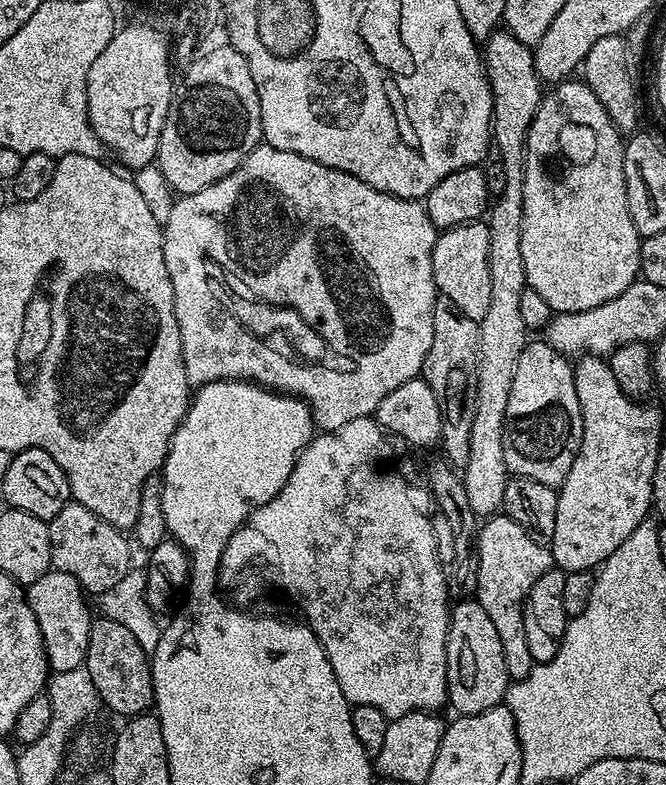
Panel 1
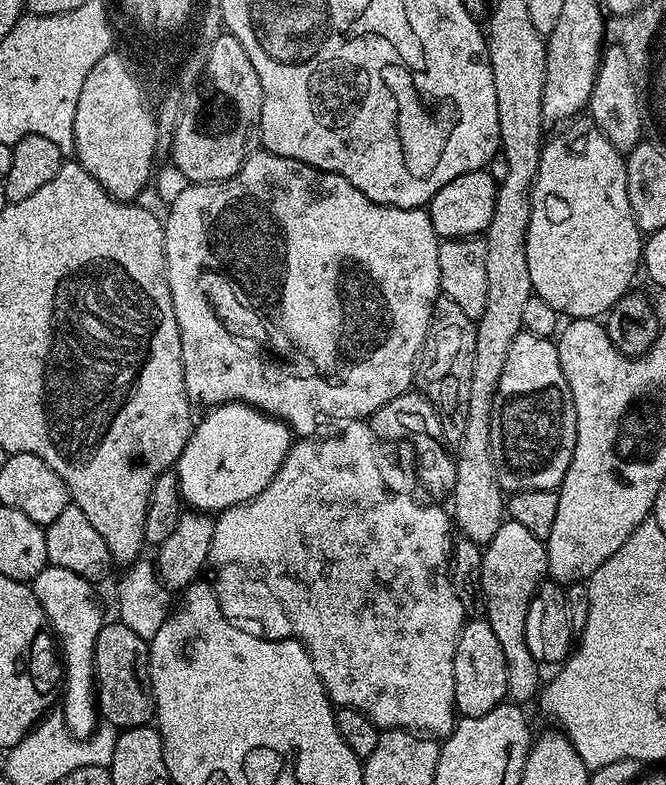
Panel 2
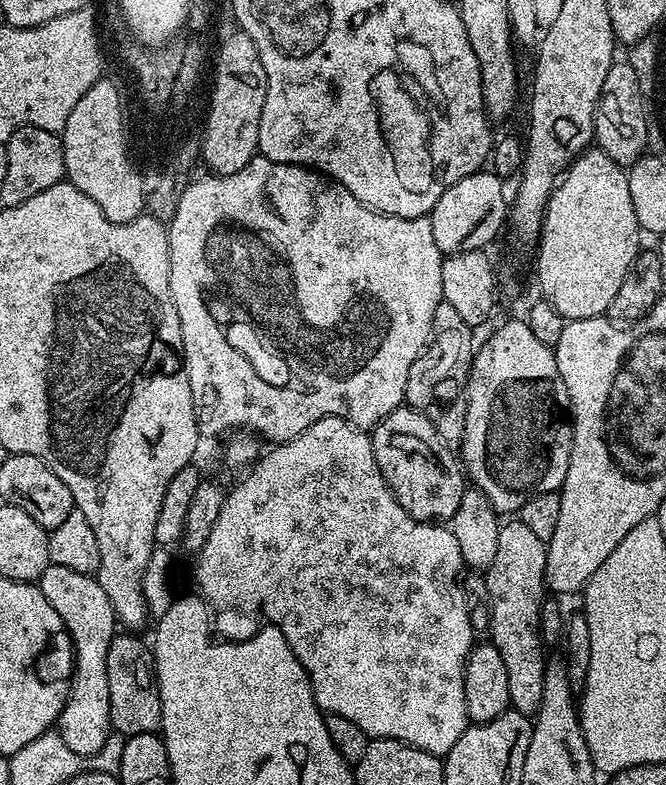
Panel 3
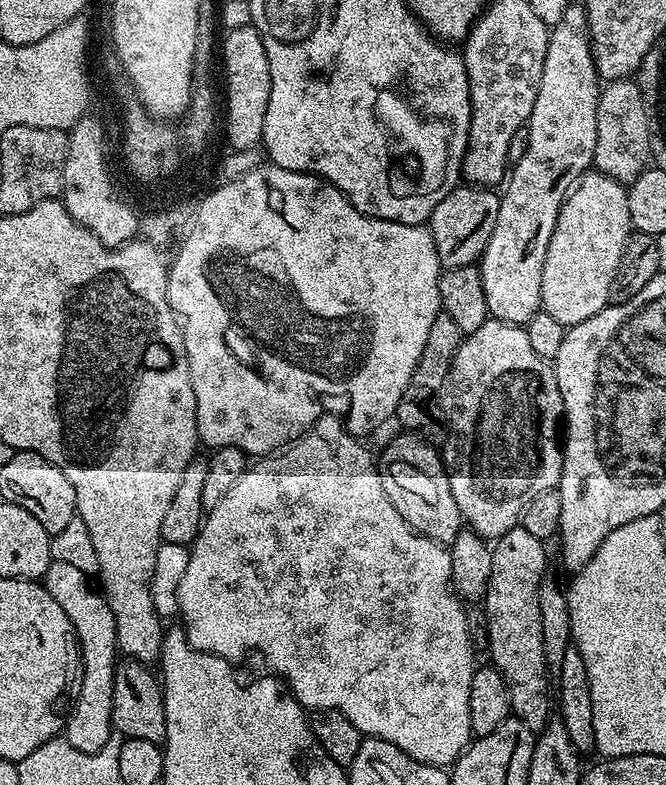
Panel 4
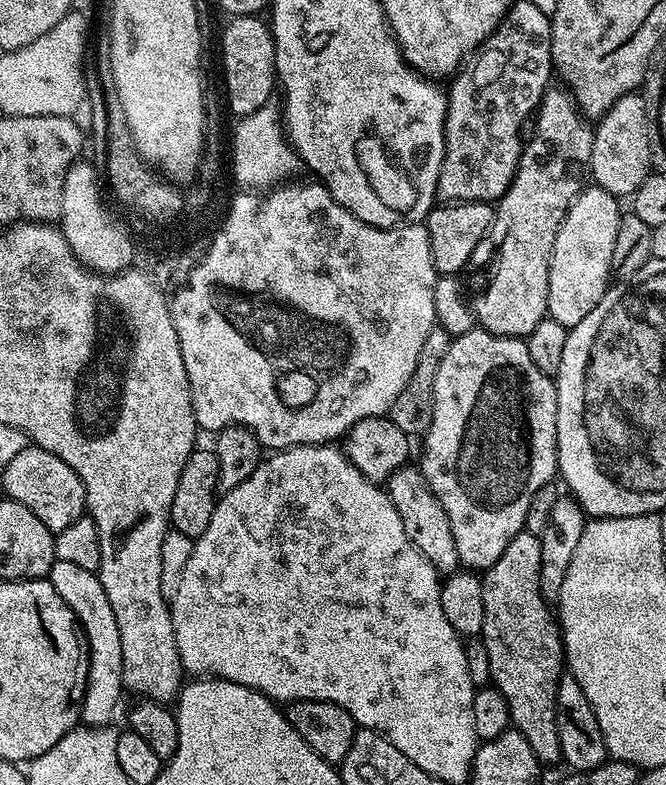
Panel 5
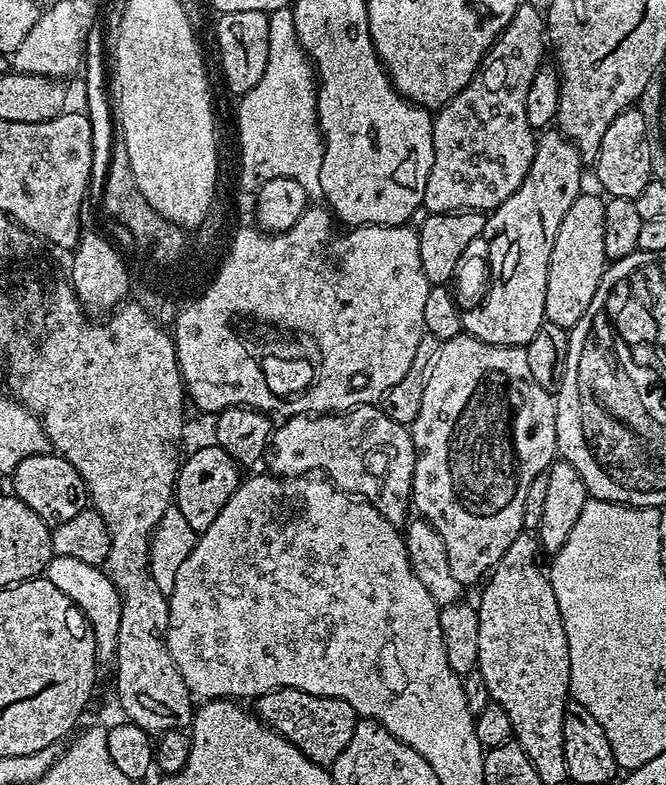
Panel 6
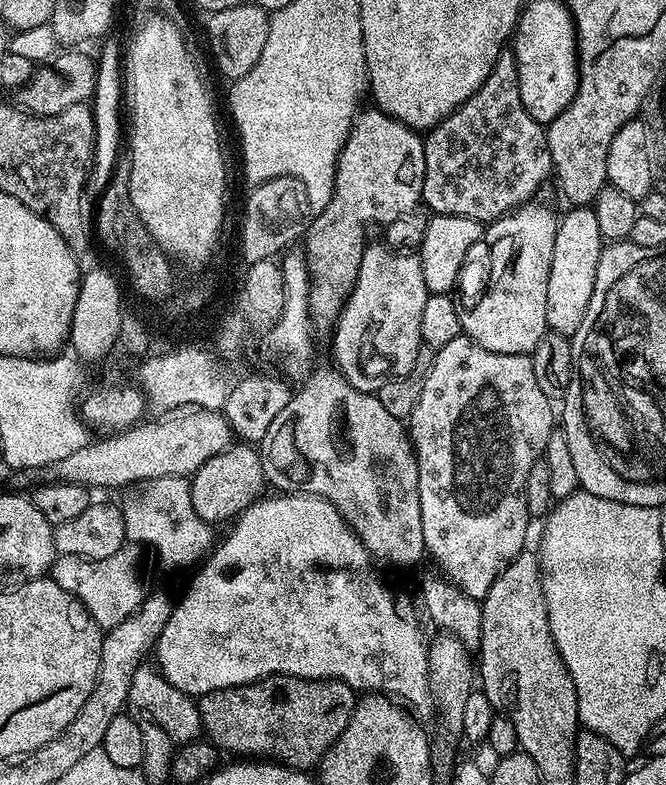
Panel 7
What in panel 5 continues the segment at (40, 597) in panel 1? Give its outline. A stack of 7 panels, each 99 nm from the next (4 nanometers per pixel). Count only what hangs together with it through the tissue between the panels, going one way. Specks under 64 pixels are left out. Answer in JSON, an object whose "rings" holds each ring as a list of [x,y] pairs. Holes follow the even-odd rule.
{"rings":[[[53,560],[52,569],[46,577],[62,594],[62,602],[74,610],[80,631],[88,645],[88,685],[80,704],[80,720],[87,727],[103,728],[113,723],[112,715],[120,704],[120,695],[125,695],[124,667],[122,666],[122,637],[118,634],[118,618],[110,607],[110,598],[102,590],[102,582],[96,572],[82,570],[70,562]]]}

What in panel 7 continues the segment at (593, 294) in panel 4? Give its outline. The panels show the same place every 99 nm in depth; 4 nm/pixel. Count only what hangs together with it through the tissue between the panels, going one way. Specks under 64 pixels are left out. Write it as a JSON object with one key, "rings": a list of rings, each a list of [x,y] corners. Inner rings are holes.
{"rings":[[[576,206],[557,223],[554,258],[550,262],[550,278],[546,282],[546,322],[551,331],[571,338],[586,318],[590,294],[594,294],[594,278],[602,247],[598,218],[588,206]]]}

